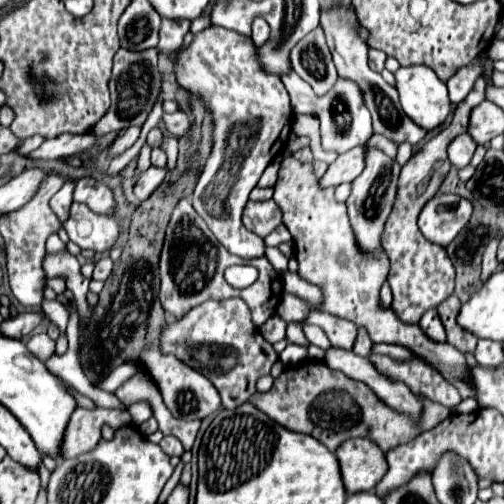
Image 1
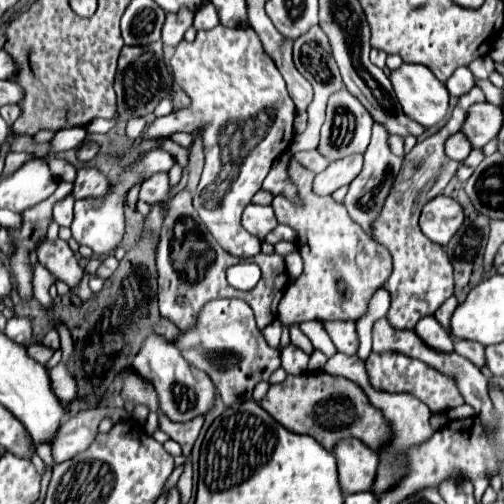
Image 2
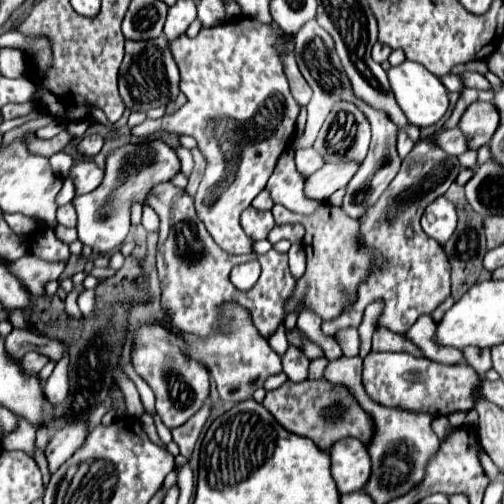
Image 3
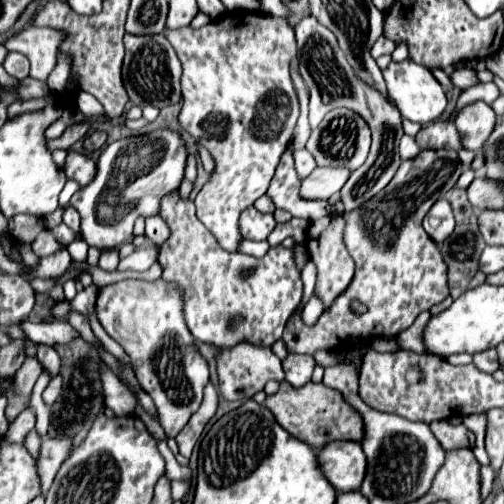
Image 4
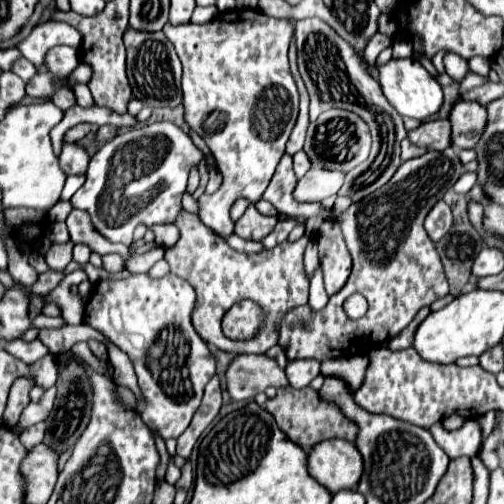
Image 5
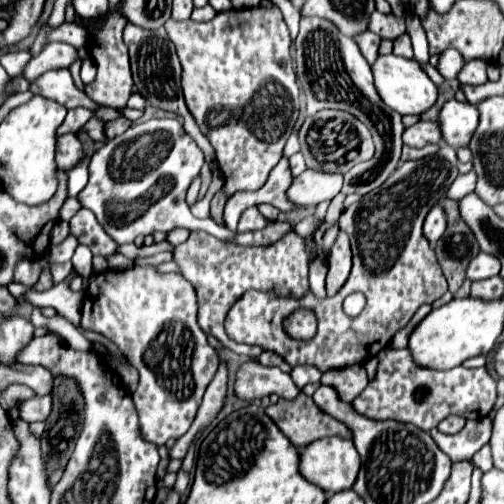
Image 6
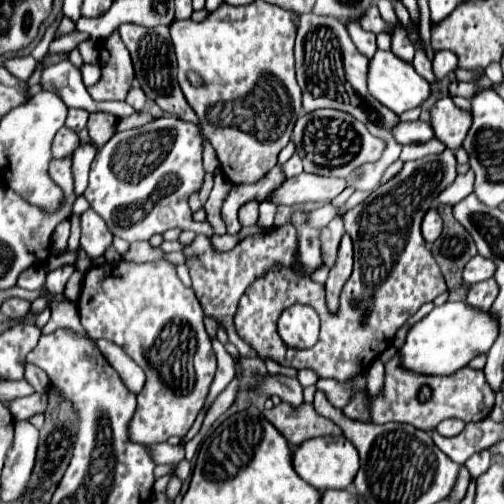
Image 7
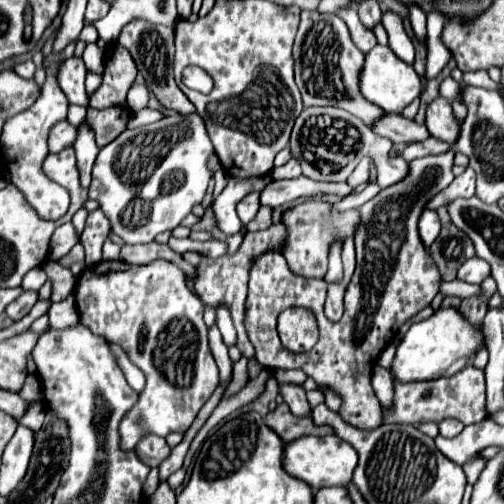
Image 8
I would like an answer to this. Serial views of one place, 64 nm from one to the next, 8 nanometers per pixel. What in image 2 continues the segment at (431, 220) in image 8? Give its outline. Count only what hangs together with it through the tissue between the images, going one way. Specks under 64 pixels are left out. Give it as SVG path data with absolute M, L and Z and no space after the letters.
M450 196L432 198L420 216L422 232L436 244L446 246L450 238L456 234L460 224L464 222L464 208Z

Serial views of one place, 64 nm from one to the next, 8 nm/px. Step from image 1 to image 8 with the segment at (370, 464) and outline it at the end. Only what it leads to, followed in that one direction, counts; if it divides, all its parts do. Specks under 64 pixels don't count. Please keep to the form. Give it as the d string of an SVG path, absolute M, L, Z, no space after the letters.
M336 434L330 436L302 436L300 440L294 440L284 450L284 468L294 476L304 480L312 490L320 490L326 486L346 486L352 482L352 474L358 466L358 454L356 450L346 444Z

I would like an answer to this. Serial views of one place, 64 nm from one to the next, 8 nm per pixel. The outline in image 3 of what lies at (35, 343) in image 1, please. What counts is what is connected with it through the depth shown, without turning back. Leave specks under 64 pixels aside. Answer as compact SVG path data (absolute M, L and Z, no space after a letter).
M28 352L28 354L22 358L24 370L26 370L26 372L32 372L32 374L38 374L46 362L48 362L48 356L44 358L44 356L38 354L38 352Z

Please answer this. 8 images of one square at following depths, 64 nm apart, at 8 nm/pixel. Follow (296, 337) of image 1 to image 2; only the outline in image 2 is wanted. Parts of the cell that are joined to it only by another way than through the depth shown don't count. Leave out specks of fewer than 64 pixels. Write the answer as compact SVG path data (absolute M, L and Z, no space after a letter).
M292 326L290 328L290 340L292 340L292 344L296 344L298 348L302 348L304 352L312 352L312 342L302 334L302 330L298 328L298 326Z

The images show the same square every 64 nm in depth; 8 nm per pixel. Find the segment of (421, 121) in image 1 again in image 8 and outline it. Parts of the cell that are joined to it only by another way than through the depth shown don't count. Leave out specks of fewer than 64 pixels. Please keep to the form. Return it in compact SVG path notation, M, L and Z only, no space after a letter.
M376 46L372 52L366 54L366 62L360 74L360 90L368 100L372 100L376 106L384 108L386 112L400 114L406 106L410 106L416 98L422 94L422 78L414 72L414 68L406 62L402 62L388 46Z

